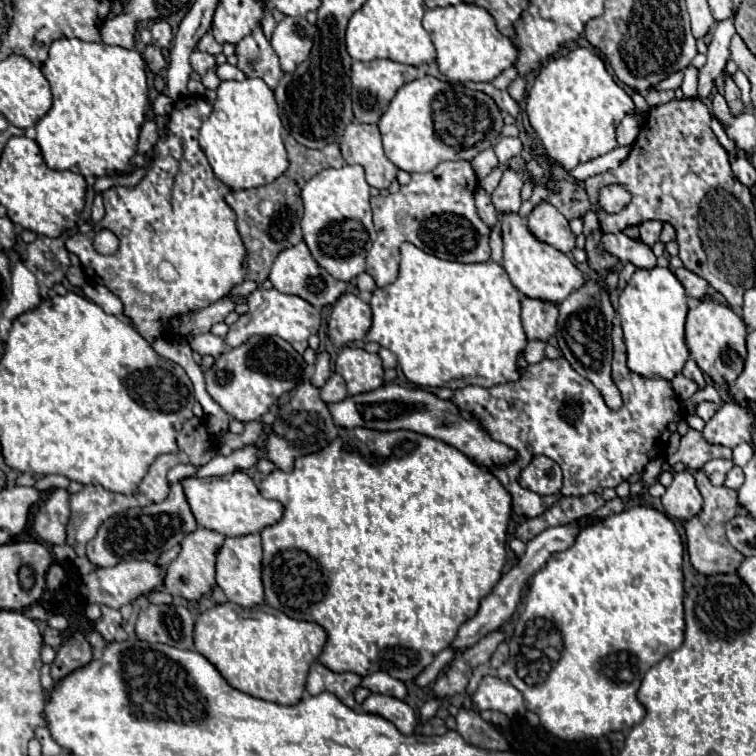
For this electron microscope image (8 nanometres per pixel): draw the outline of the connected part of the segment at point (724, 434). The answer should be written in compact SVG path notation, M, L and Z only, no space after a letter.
M726 402L712 420L706 422L702 436L708 444L720 444L726 448L734 448L742 442L750 442L754 426L754 416L746 406L736 402Z

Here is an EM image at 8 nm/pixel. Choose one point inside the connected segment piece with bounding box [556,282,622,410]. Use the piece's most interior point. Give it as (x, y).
(585, 322)

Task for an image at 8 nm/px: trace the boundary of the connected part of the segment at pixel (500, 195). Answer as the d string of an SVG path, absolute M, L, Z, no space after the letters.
M514 168L504 170L498 188L492 192L492 204L498 214L518 212L518 208L522 204L522 200L520 200L522 184L524 184L524 178L518 170L514 170Z

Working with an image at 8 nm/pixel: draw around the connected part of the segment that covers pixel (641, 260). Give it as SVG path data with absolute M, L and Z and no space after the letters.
M624 232L618 234L604 234L602 238L602 250L616 254L620 260L632 262L638 268L654 268L656 256L652 254L652 248L644 244L642 240L632 240Z

